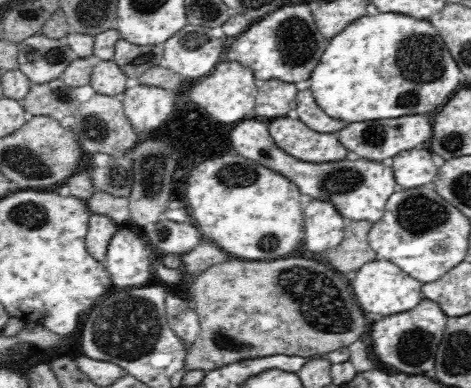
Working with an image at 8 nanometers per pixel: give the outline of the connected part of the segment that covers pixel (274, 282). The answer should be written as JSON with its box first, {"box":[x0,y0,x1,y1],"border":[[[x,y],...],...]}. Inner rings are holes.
{"box":[154,257,366,372],"border":[[[300,257],[290,259],[274,259],[274,261],[224,261],[216,263],[197,274],[188,274],[181,267],[170,269],[164,263],[155,267],[154,277],[162,279],[168,285],[180,285],[196,301],[195,312],[199,321],[199,332],[194,343],[187,350],[186,369],[202,369],[207,372],[245,359],[268,357],[271,355],[306,355],[312,353],[328,353],[338,347],[348,347],[358,341],[358,337],[366,331],[366,319],[360,313],[360,307],[354,307],[354,297],[348,285],[328,267]]]}

